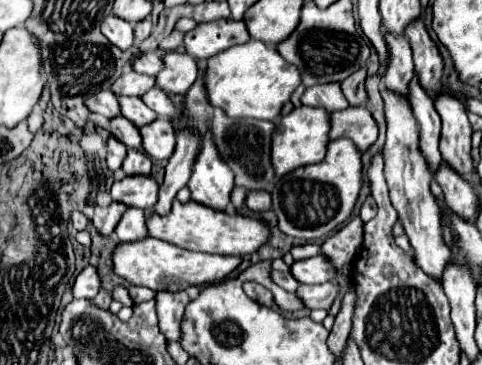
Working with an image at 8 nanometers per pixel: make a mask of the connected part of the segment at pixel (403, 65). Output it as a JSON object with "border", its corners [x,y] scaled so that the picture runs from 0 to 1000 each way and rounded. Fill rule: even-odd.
{"border":[[[799,90],[799,112],[807,123],[807,184],[795,211],[795,238],[811,238],[811,249],[844,266],[844,227],[853,227],[857,205],[853,123],[844,101],[815,101],[807,90]]]}

